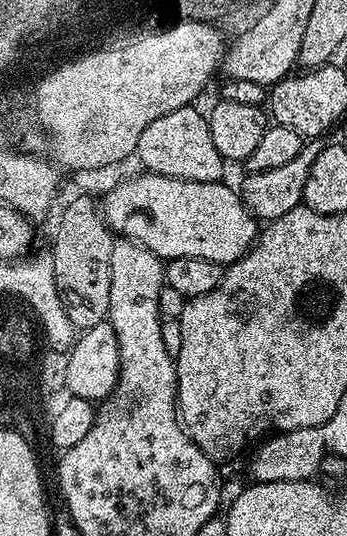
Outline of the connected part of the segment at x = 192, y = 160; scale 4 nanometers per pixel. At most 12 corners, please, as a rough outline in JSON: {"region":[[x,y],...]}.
{"region":[[196,106],[154,118],[135,159],[154,174],[223,181]]}

